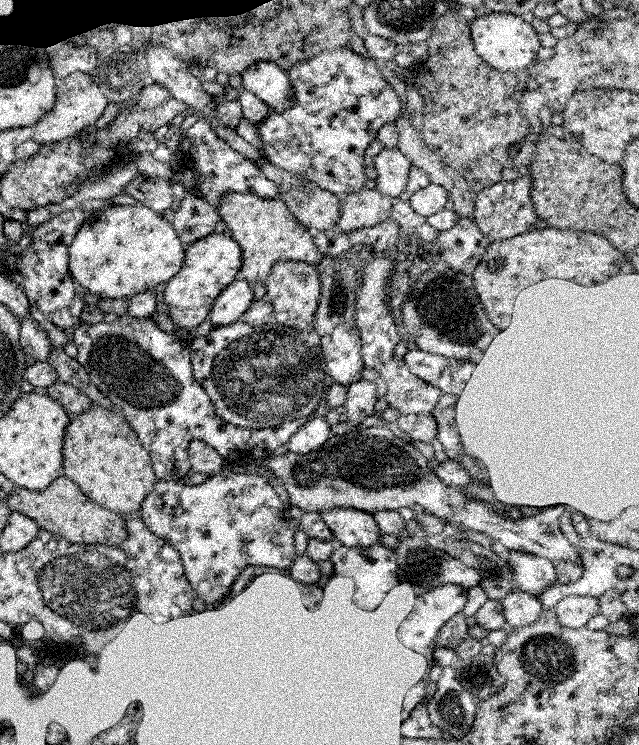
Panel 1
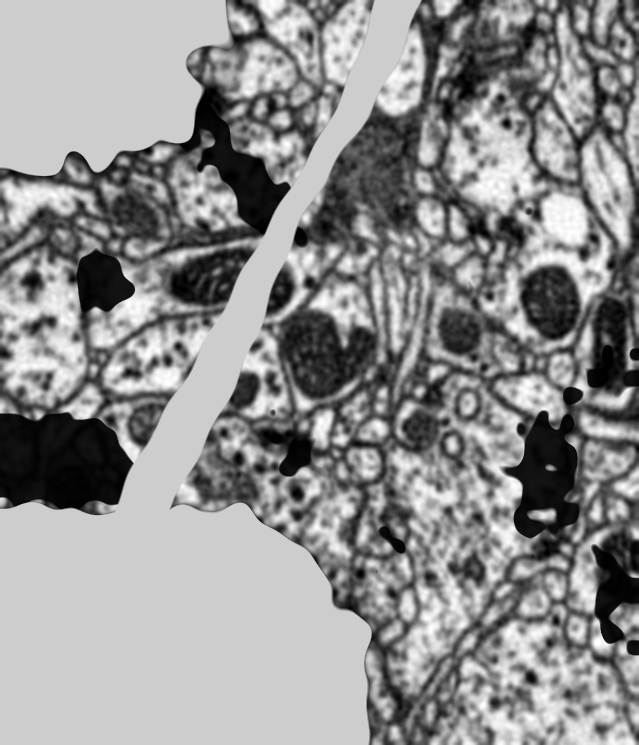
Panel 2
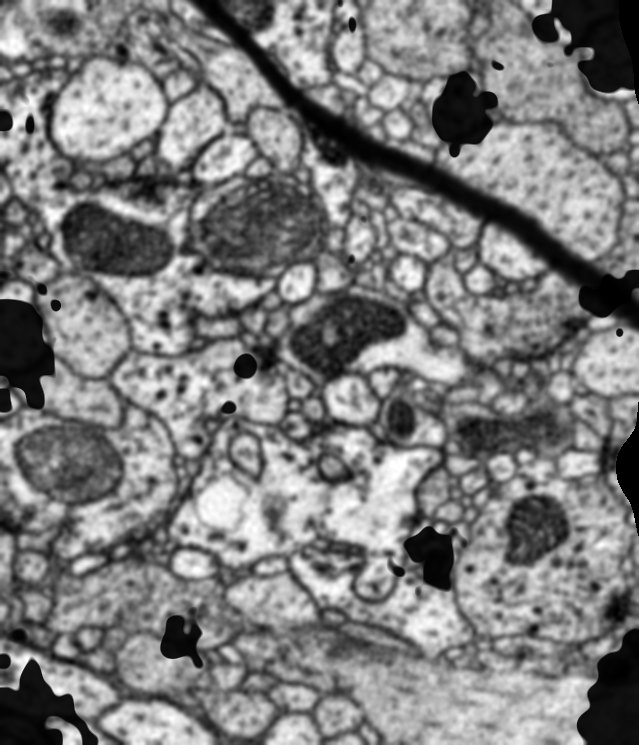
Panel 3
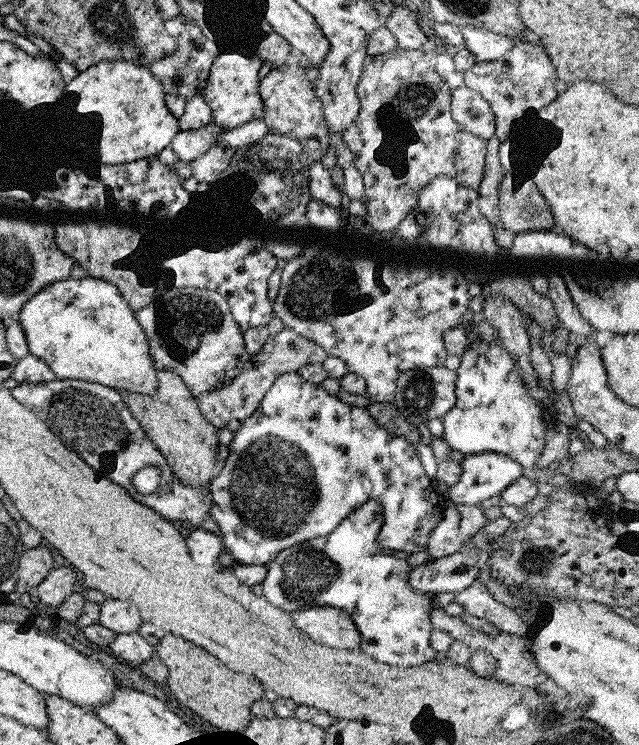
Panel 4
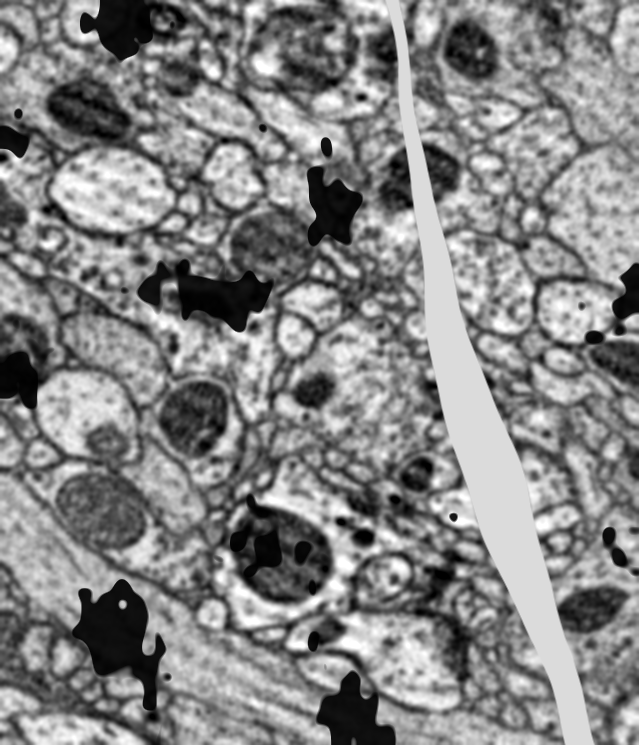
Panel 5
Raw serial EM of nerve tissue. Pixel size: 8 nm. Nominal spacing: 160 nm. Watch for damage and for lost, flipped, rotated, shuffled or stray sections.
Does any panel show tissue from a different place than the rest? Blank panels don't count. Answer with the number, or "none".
2

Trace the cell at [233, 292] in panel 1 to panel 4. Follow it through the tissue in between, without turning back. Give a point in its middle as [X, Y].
[266, 187]

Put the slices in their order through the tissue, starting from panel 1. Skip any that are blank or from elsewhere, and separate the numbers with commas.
1, 3, 5, 4

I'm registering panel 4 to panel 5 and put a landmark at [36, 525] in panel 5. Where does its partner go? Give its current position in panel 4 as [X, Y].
[23, 436]

